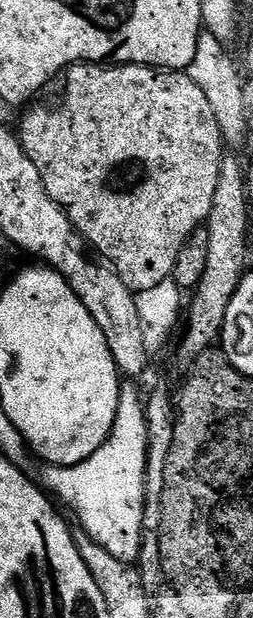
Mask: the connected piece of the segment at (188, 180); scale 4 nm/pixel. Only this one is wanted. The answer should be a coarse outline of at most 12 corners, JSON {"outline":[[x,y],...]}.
{"outline":[[69,66],[23,112],[48,195],[135,294],[224,142],[182,71]]}

